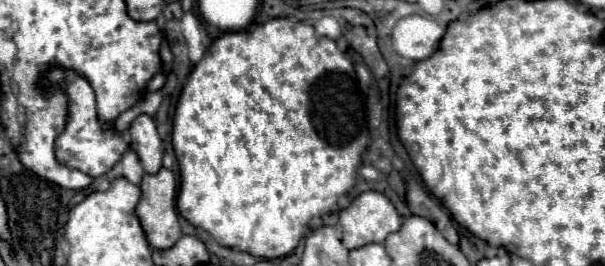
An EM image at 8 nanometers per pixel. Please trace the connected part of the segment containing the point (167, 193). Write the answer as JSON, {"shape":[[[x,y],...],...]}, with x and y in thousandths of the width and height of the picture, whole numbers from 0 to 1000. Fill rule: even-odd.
{"shape":[[[266,628],[256,658],[240,658],[233,680],[233,756],[226,771],[226,816],[233,823],[233,846],[240,861],[240,883],[246,898],[246,921],[253,936],[279,936],[293,914],[299,891],[299,853],[296,853],[296,816],[286,778],[286,733],[293,733],[293,680],[286,643]]]}

